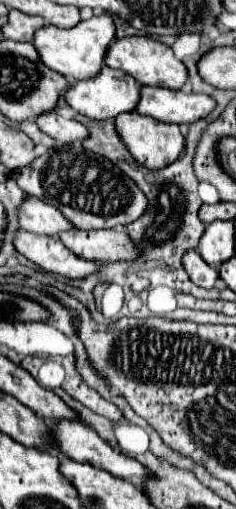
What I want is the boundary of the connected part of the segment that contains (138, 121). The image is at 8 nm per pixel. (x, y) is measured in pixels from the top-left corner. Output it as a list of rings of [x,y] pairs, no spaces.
[[[137,112],[119,114],[115,124],[117,124],[117,132],[121,134],[133,158],[145,168],[151,168],[151,170],[165,168],[167,164],[173,164],[185,152],[185,136],[181,134],[179,124],[165,124],[165,122],[153,120],[151,116],[143,116]]]

